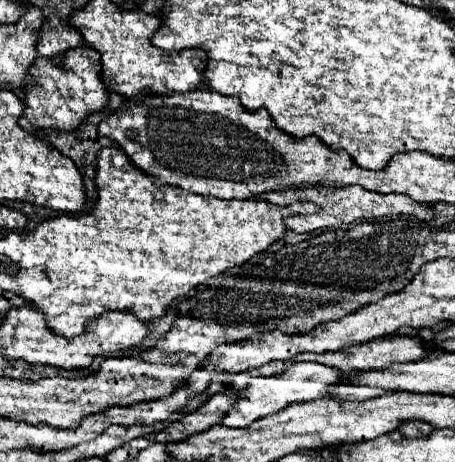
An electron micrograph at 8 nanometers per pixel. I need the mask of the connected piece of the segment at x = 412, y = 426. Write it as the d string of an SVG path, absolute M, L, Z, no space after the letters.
M406 422L406 424L402 424L400 428L398 428L402 434L404 434L404 438L428 438L428 434L432 434L432 426L428 424L428 422Z

